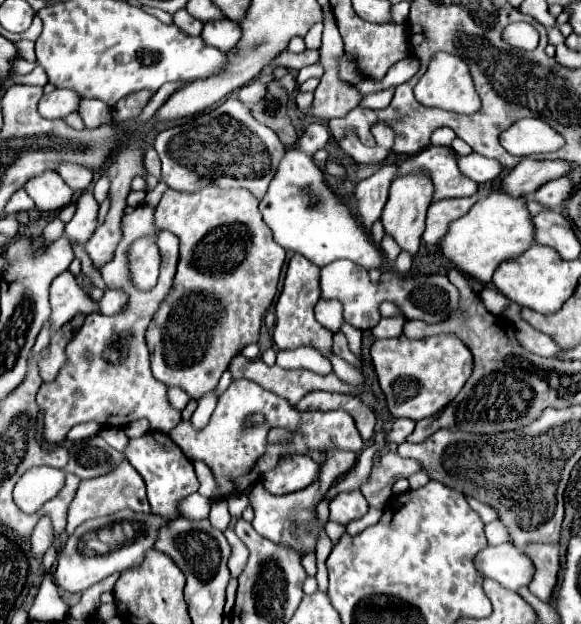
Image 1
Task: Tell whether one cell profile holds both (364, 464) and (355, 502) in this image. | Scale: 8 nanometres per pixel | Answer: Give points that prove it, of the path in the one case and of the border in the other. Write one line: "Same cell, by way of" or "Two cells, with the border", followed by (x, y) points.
Two cells, with the border (329, 501), (331, 499), (334, 499), (334, 497), (336, 497), (338, 493), (354, 491), (354, 489), (360, 490)

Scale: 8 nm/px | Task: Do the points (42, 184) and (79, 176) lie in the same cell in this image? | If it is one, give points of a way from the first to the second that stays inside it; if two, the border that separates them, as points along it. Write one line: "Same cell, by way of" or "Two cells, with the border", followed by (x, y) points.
Two cells, with the border (55, 170), (55, 172), (58, 175), (60, 175), (60, 177), (62, 177), (62, 179), (64, 179), (64, 181), (73, 189), (73, 192), (75, 194)

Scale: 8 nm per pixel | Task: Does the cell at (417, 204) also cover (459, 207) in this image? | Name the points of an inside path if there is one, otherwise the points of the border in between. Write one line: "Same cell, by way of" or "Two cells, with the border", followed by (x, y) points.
Two cells, with the border (423, 245), (421, 238), (423, 232), (425, 231), (425, 218), (427, 215), (428, 207), (431, 205), (431, 202)

